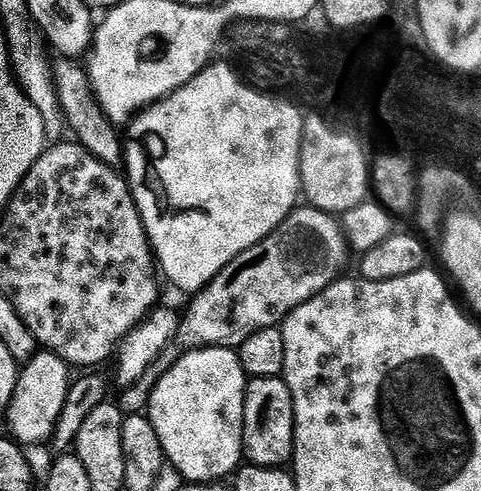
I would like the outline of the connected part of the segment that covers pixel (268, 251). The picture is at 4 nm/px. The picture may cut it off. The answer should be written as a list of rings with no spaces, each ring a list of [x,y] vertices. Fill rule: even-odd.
[[[310,205],[296,206],[291,216],[269,237],[265,237],[253,249],[245,249],[217,277],[194,296],[195,299],[187,307],[187,312],[182,312],[179,320],[179,328],[175,331],[173,347],[176,352],[186,353],[197,351],[200,347],[230,347],[238,349],[253,333],[261,329],[279,327],[283,320],[293,313],[305,301],[317,297],[329,285],[333,285],[336,279],[344,274],[343,266],[347,263],[347,251],[349,244],[347,236],[343,234],[340,220],[334,215],[328,215],[325,211],[318,211]]]

